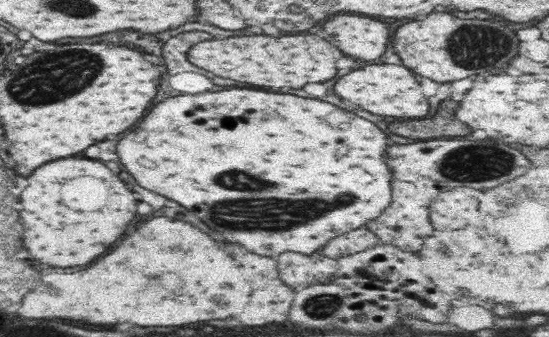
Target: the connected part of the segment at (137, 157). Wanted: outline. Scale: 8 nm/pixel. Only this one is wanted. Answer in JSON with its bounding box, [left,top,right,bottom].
[118,88,392,258]

